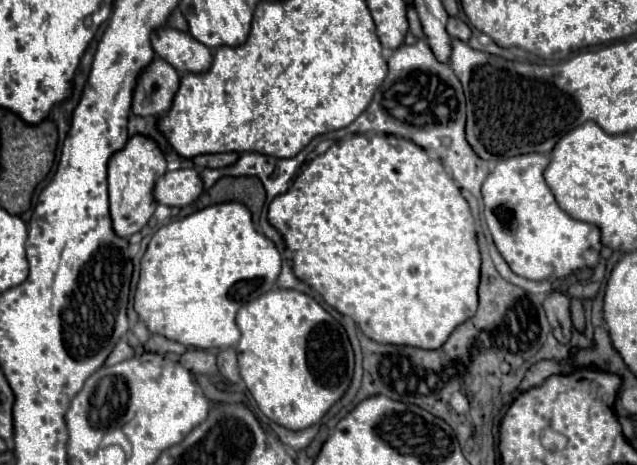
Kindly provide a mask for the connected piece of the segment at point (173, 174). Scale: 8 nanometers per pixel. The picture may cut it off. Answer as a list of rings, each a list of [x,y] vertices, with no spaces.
[[[177,169],[167,171],[157,179],[155,201],[169,207],[185,207],[193,203],[203,191],[203,181],[197,169]]]

